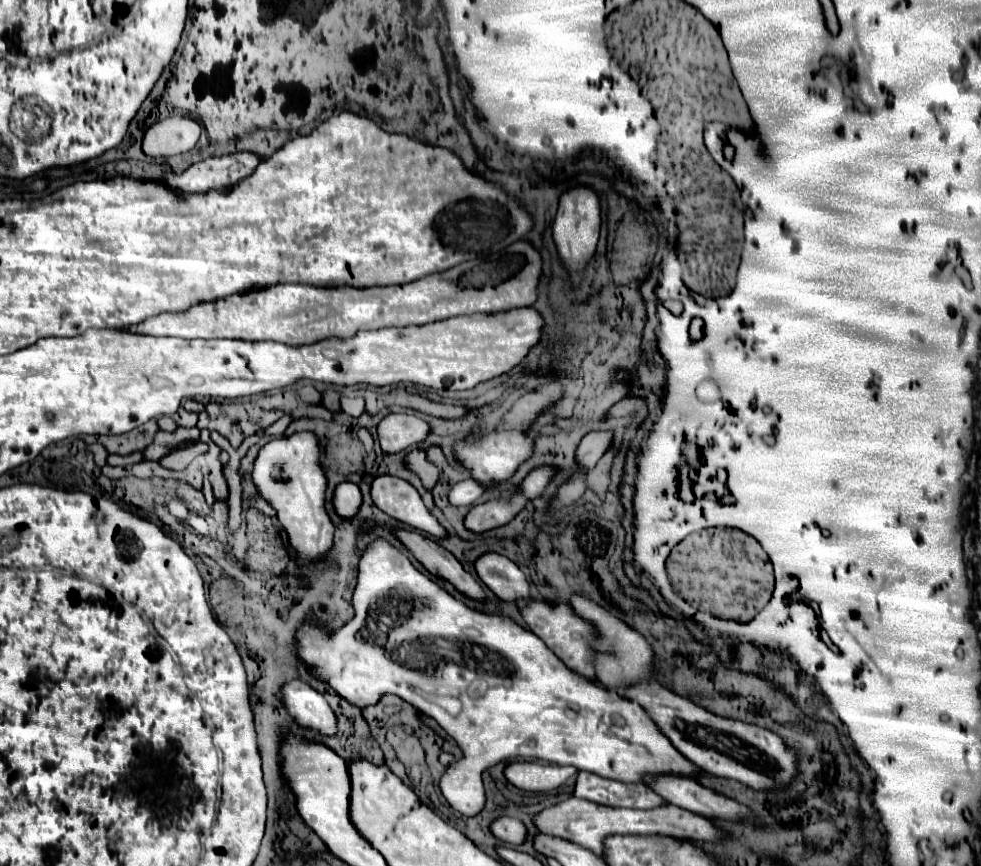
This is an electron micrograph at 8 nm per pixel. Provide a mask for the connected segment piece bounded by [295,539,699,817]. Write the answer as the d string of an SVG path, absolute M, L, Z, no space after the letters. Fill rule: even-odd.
M375 539L359 561L359 583L353 593L353 609L355 617L339 629L315 625L307 619L295 633L297 657L315 679L329 683L341 699L359 709L377 705L383 695L391 693L433 717L463 749L463 759L447 767L439 781L445 799L461 815L471 817L483 809L483 769L507 759L539 759L555 765L573 765L601 777L621 779L623 783L639 783L645 773L693 777L699 771L699 767L681 757L679 751L673 751L669 739L661 735L649 715L641 713L635 703L617 699L617 695L609 695L607 689L571 673L537 635L525 631L511 619L477 613L463 601L453 599L427 575L413 569L405 551L389 545L387 539ZM379 599L385 599L381 609L391 619L387 639L389 647L395 647L393 653L377 653L377 617L373 619L373 607ZM433 697L457 699L461 707L457 713L449 713L437 703L439 699Z

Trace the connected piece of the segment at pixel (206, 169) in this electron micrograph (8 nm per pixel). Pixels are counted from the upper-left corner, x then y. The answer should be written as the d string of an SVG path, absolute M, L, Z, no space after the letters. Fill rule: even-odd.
M233 153L225 157L209 157L201 163L191 165L185 173L169 173L165 175L165 183L171 187L183 189L185 193L201 193L209 189L225 189L251 175L257 167L259 157L253 153Z

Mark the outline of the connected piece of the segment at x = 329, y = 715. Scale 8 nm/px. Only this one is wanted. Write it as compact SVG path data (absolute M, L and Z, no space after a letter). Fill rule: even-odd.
M305 681L285 683L283 689L289 715L303 727L313 731L335 735L335 715L321 693L311 689Z

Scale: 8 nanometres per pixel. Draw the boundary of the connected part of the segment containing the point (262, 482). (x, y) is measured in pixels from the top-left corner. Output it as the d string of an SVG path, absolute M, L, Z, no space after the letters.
M303 431L301 435L277 437L269 441L257 455L253 467L253 481L257 493L267 499L275 509L281 527L289 535L291 547L299 553L299 565L311 559L319 559L333 545L333 523L325 511L327 479L319 463L319 443Z

